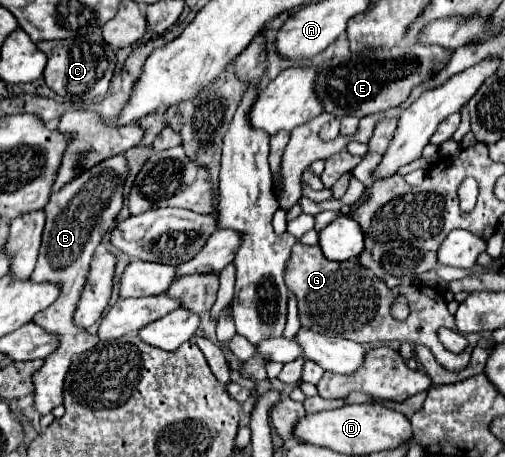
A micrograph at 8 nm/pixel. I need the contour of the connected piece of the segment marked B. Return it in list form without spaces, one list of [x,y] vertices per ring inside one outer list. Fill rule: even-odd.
[[[122,154],[108,158],[108,160],[100,162],[98,166],[94,166],[92,170],[84,172],[80,178],[66,184],[60,192],[52,194],[50,202],[44,208],[46,226],[44,226],[44,234],[42,234],[38,262],[36,262],[36,268],[30,276],[30,280],[58,284],[62,288],[62,292],[60,292],[58,300],[54,300],[54,304],[50,304],[50,308],[44,308],[32,320],[36,324],[40,324],[46,332],[56,334],[60,338],[58,348],[44,360],[44,366],[38,372],[34,372],[34,376],[32,376],[34,408],[42,416],[50,414],[52,408],[62,404],[64,376],[70,368],[72,358],[76,354],[82,354],[82,352],[94,348],[94,344],[99,342],[98,336],[90,336],[84,328],[76,328],[72,322],[72,316],[78,306],[82,286],[86,282],[88,266],[94,256],[94,248],[98,248],[100,240],[112,228],[116,214],[122,208],[122,200],[124,200],[122,188],[124,188],[126,174],[128,174],[128,168],[126,168],[126,158]]]

